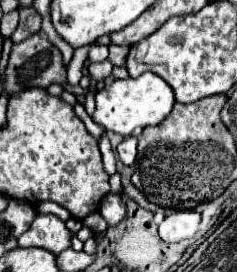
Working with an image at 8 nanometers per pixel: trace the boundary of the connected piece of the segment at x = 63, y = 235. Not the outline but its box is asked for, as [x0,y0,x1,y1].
[17,215,73,255]

